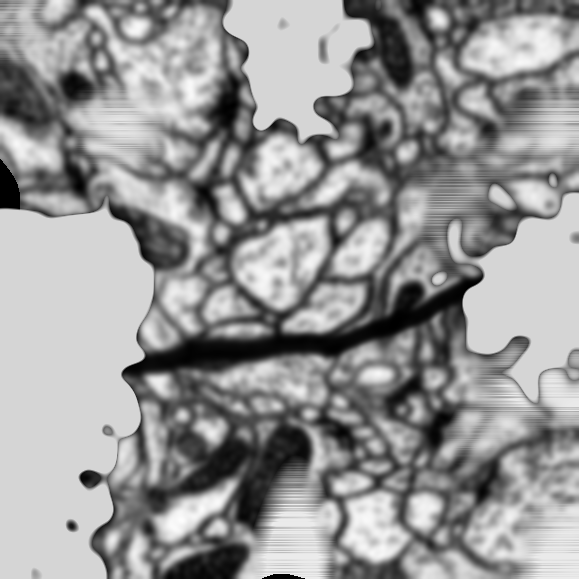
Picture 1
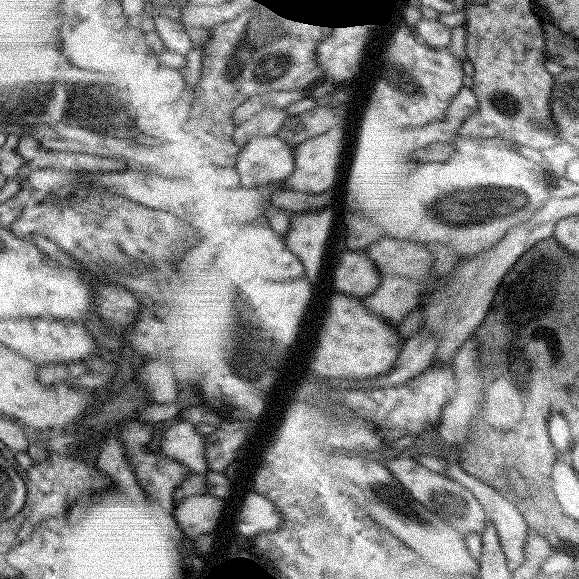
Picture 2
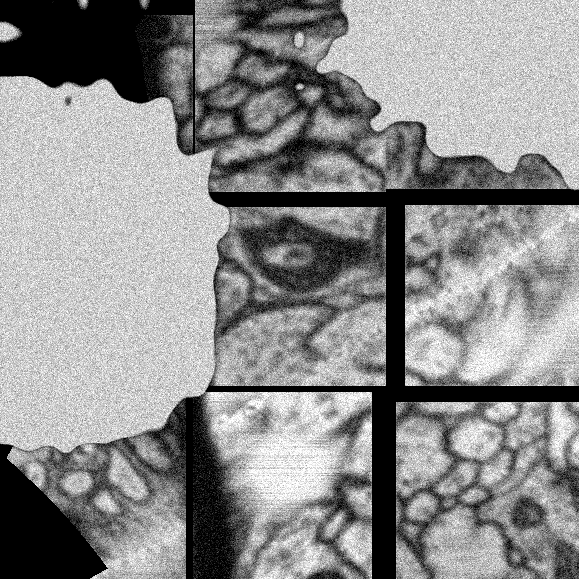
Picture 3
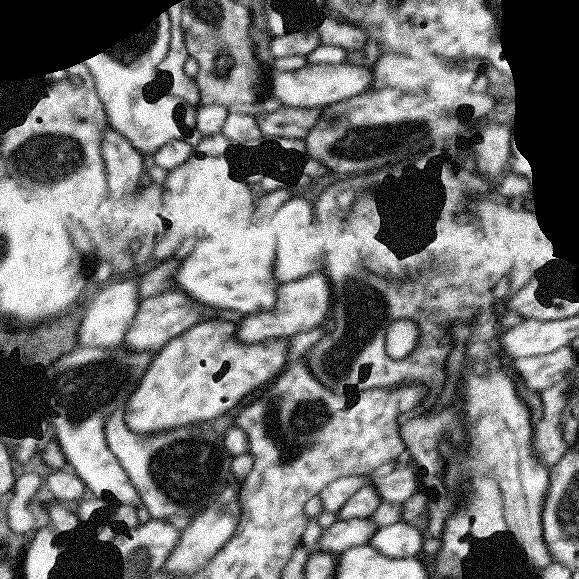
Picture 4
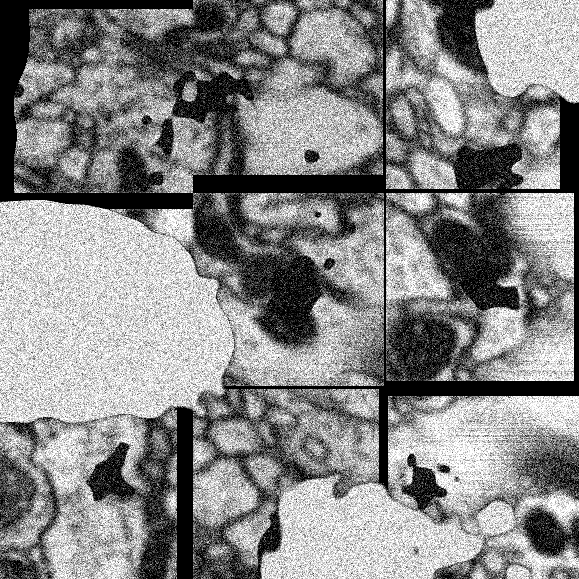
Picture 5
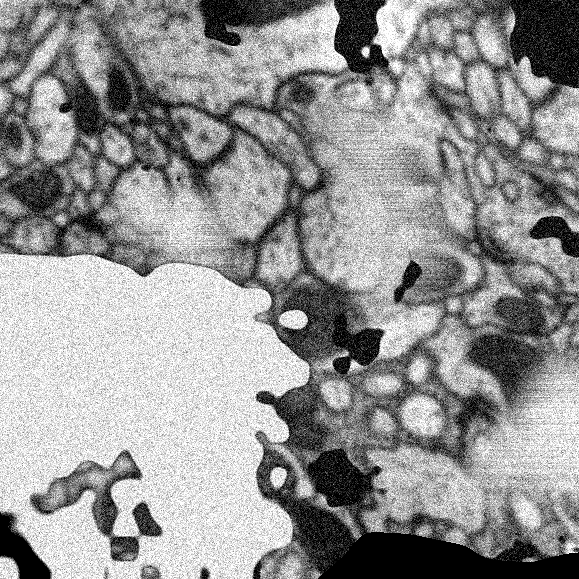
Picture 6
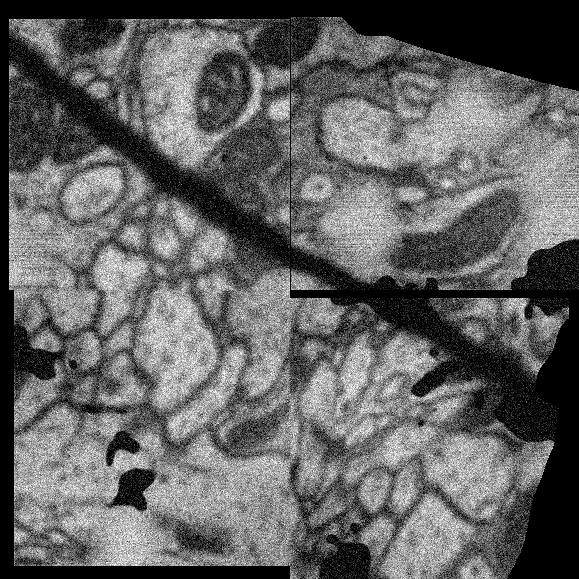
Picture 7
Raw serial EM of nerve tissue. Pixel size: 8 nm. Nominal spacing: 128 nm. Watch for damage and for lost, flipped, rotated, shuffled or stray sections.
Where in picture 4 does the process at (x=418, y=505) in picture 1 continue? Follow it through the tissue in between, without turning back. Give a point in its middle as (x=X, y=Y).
(x=401, y=540)

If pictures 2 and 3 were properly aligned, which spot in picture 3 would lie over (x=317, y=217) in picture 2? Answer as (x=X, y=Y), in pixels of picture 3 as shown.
(x=343, y=414)

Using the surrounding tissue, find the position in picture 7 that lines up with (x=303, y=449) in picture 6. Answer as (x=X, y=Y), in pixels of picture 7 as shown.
(x=251, y=129)

